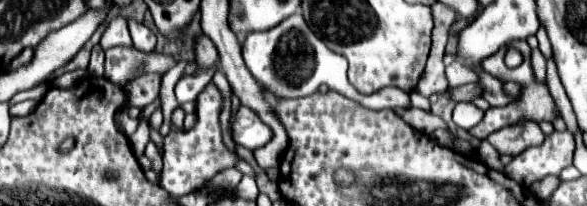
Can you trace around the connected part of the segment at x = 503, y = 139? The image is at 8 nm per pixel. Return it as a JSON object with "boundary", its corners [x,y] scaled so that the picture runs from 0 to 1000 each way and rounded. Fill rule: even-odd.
{"boundary":[[[891,578],[877,607],[864,612],[830,665],[830,684],[850,733],[864,752],[884,752],[891,723],[905,704],[922,704],[928,675],[922,617],[911,587]]]}

